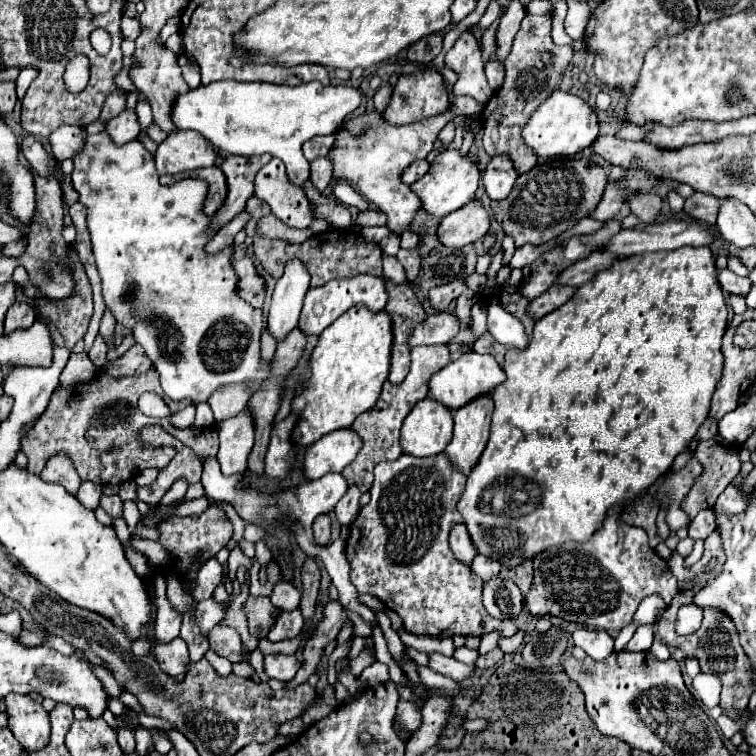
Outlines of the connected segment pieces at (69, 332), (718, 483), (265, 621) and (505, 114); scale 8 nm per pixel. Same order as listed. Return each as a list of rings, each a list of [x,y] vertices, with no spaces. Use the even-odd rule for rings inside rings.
[[[69,248],[65,256],[65,264],[73,270],[73,298],[65,298],[65,302],[57,302],[51,298],[35,300],[39,314],[51,322],[65,338],[67,348],[71,350],[79,340],[83,340],[91,314],[93,314],[93,300],[91,300],[91,284],[89,278],[75,254],[75,248]]]
[[[721,440],[699,442],[695,448],[695,460],[699,460],[703,466],[703,474],[699,474],[691,492],[681,502],[683,512],[687,512],[691,518],[703,508],[713,508],[713,502],[709,500],[715,500],[717,494],[721,494],[741,470],[735,446]]]
[[[249,596],[247,602],[243,604],[243,612],[247,616],[247,622],[249,622],[249,632],[255,636],[255,638],[267,638],[267,632],[269,628],[273,628],[273,624],[277,622],[277,616],[275,616],[275,606],[271,602],[269,596]]]
[[[525,12],[525,18],[513,42],[513,50],[505,62],[503,86],[491,96],[479,118],[483,128],[483,148],[489,156],[509,154],[521,174],[537,164],[537,154],[533,154],[529,146],[521,142],[521,130],[533,110],[537,110],[559,88],[561,76],[569,66],[571,58],[571,46],[557,46],[551,40],[551,16],[533,16]],[[543,52],[551,52],[551,62],[543,62]]]

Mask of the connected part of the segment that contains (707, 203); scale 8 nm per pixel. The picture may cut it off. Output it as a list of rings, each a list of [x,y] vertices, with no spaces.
[[[695,192],[691,198],[685,200],[685,212],[691,218],[707,222],[707,224],[715,224],[717,208],[719,208],[719,200],[713,198],[713,196],[709,196],[709,194]]]

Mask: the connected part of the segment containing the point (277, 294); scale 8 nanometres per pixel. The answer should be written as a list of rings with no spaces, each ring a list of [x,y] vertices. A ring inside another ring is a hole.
[[[293,258],[285,264],[285,272],[275,284],[267,316],[269,332],[277,338],[277,342],[297,326],[303,298],[309,290],[309,280],[309,270],[305,270],[305,264],[301,260]]]

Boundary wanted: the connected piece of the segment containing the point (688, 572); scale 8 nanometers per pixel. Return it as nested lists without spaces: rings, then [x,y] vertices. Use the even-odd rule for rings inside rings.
[[[711,532],[705,540],[705,554],[703,558],[693,564],[691,568],[685,568],[685,560],[683,556],[679,554],[677,556],[677,564],[669,564],[669,570],[677,576],[677,580],[685,580],[685,578],[693,578],[695,580],[695,588],[689,590],[689,592],[679,592],[671,604],[667,606],[667,610],[663,612],[663,616],[659,618],[657,622],[657,634],[659,638],[667,644],[667,646],[673,646],[673,648],[679,648],[685,656],[695,656],[699,660],[699,666],[701,666],[701,672],[705,674],[715,674],[721,682],[723,682],[723,690],[721,690],[721,702],[719,706],[723,710],[743,710],[747,708],[747,702],[749,702],[749,696],[751,692],[755,690],[753,682],[751,682],[751,674],[749,674],[749,658],[747,654],[743,652],[741,644],[739,644],[739,632],[737,628],[733,626],[733,620],[723,612],[723,610],[717,610],[715,606],[713,608],[703,608],[703,624],[697,632],[693,632],[691,636],[679,636],[675,634],[675,620],[677,620],[677,610],[683,606],[683,604],[691,604],[693,602],[693,594],[697,594],[697,590],[701,590],[701,586],[705,586],[705,580],[711,580],[713,576],[717,576],[717,568],[713,574],[709,576],[697,576],[699,572],[699,566],[705,566],[709,562],[711,556],[717,556],[719,558],[719,566],[723,566],[725,562],[725,552],[721,550],[721,536],[715,532]]]

